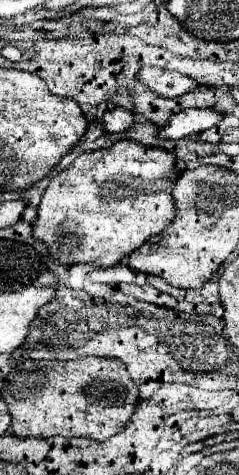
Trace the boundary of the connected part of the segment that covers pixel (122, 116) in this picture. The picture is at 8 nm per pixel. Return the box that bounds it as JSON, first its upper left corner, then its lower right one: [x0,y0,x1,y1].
[102,107,134,133]

